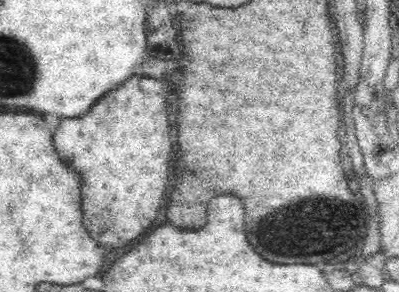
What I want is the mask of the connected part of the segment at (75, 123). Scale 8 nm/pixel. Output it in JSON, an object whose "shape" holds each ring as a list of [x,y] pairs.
{"shape":[[[130,77],[126,83],[122,83],[122,87],[110,91],[110,95],[106,95],[106,99],[100,99],[98,105],[94,105],[90,109],[90,115],[84,115],[82,119],[64,119],[62,125],[57,127],[53,132],[53,145],[55,146],[58,155],[62,157],[63,161],[70,161],[72,159],[72,165],[76,171],[82,171],[82,177],[86,179],[86,215],[84,215],[84,223],[86,223],[86,229],[90,231],[90,235],[94,235],[94,239],[100,243],[100,247],[106,250],[106,247],[110,249],[120,249],[124,247],[126,243],[130,243],[132,239],[136,239],[138,235],[144,233],[144,229],[150,227],[150,223],[156,219],[158,215],[158,207],[160,207],[160,201],[164,199],[164,191],[166,191],[166,183],[168,183],[168,175],[170,175],[170,151],[172,151],[172,139],[170,139],[170,123],[168,123],[168,109],[166,109],[166,87],[164,83],[156,81],[156,79],[150,79],[150,77]]]}

